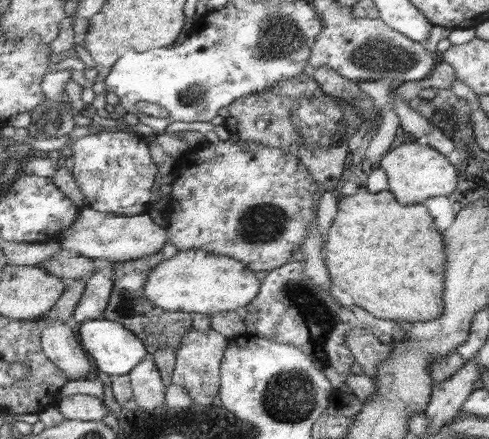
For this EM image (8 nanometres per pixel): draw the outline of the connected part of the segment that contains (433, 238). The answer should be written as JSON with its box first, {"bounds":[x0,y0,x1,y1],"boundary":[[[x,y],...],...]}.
{"bounds":[325,185,446,324],"boundary":[[[360,185],[355,194],[342,196],[338,202],[338,217],[330,226],[328,241],[325,242],[328,257],[328,269],[344,292],[354,297],[358,307],[383,320],[392,320],[414,324],[418,321],[432,321],[444,316],[444,265],[446,265],[445,238],[434,229],[434,217],[426,205],[402,205],[389,189],[372,193],[366,186]]]}

